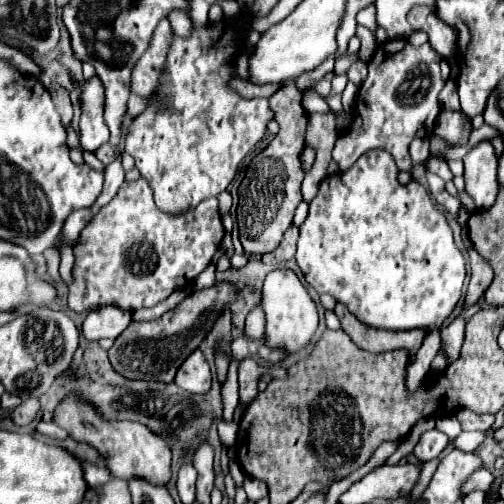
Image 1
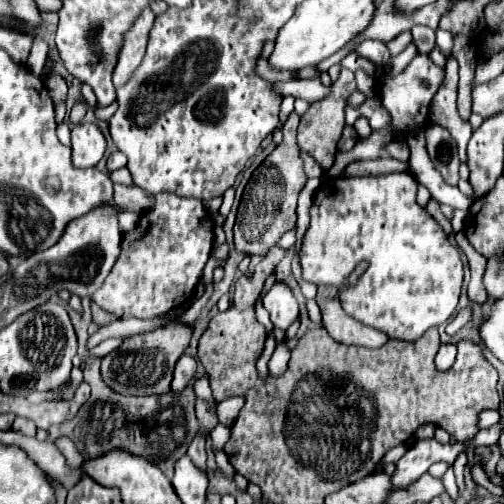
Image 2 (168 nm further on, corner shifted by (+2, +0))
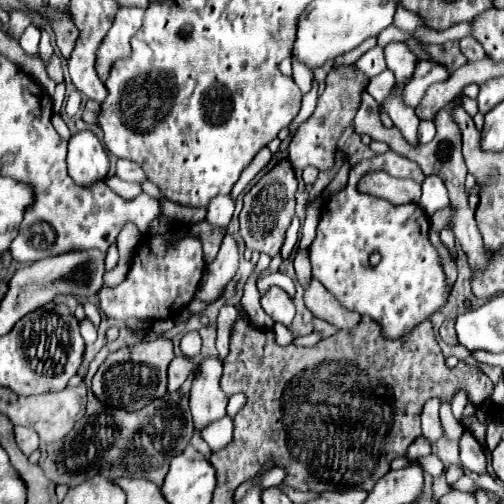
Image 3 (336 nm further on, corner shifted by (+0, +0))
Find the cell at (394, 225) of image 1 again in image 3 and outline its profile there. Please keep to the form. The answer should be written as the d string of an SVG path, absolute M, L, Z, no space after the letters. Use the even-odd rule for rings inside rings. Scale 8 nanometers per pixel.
M388 151L384 155L376 155L368 161L362 161L350 169L350 179L344 191L340 191L336 197L328 199L322 205L320 211L320 223L316 231L316 239L310 245L310 263L312 263L312 277L318 279L338 301L342 307L356 311L360 315L368 315L380 323L382 335L388 339L400 339L400 335L410 333L414 327L418 327L422 321L430 319L436 311L440 311L452 291L452 285L446 281L446 273L440 261L438 251L432 247L428 239L428 215L420 205L394 205L386 199L372 197L368 193L358 191L358 181L370 173L370 171L386 171L392 177L400 179L412 179L416 183L424 181L424 171L418 163ZM370 253L380 253L380 263L376 267L368 265Z

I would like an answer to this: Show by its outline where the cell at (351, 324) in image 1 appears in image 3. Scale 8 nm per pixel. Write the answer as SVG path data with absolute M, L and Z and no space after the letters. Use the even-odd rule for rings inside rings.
M312 279L310 287L304 291L304 303L314 313L314 317L324 319L338 329L352 331L360 323L360 315L340 307L340 303L330 295L330 291L326 291L326 287L318 279Z

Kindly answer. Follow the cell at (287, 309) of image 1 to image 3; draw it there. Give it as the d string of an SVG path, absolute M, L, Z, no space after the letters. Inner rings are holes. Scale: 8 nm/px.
M270 287L264 295L262 295L262 309L276 321L276 323L284 323L286 327L292 323L294 319L294 303L288 297L288 293L280 287Z

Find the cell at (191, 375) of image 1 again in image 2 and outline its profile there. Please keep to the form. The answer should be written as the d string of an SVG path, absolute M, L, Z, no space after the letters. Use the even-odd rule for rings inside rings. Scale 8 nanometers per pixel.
M182 355L176 363L174 369L174 379L172 379L172 391L178 393L182 391L196 375L196 359L192 359L190 355Z

